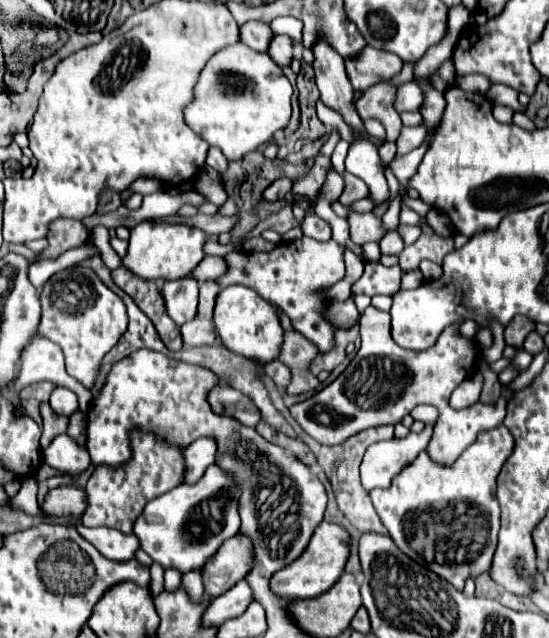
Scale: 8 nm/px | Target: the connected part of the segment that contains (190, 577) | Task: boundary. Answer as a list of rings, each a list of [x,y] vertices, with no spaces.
[[[202,567],[193,572],[188,572],[186,576],[182,576],[182,584],[186,594],[190,596],[190,602],[202,602],[204,600],[204,588],[202,588],[202,577],[201,577]]]

